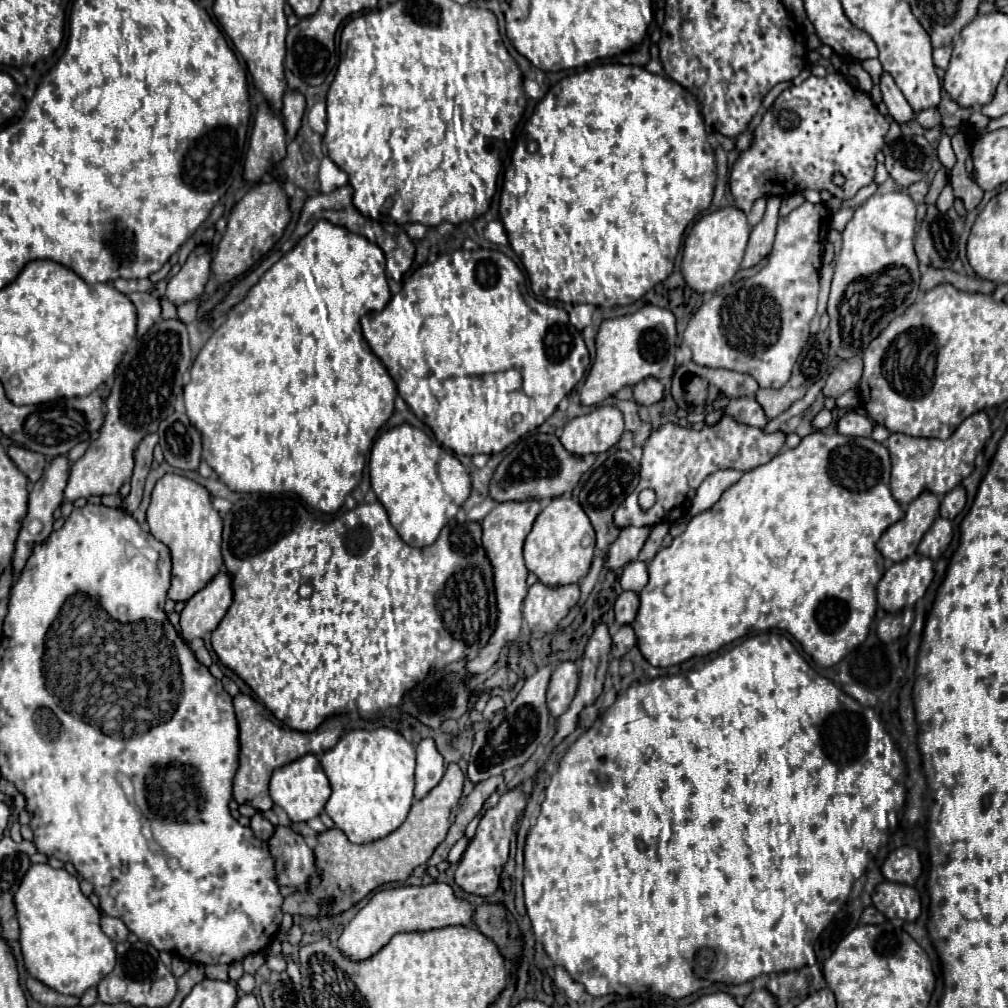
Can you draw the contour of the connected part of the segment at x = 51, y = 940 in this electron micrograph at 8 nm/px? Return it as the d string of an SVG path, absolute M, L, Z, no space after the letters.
M33 864L25 874L19 890L15 892L17 920L21 928L21 952L25 966L33 978L59 994L81 998L85 990L97 986L115 966L115 946L99 926L99 910L83 896L79 882L67 870L55 870L49 864Z

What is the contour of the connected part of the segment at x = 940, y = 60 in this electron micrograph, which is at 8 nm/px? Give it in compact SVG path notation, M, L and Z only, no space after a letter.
M941 46L941 48L935 48L933 50L933 62L935 62L935 66L939 66L939 68L947 68L949 66L949 60L951 60L951 46Z

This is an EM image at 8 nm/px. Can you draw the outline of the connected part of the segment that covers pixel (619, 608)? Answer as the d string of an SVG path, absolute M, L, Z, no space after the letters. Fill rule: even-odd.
M623 592L615 602L615 620L617 624L631 624L639 610L639 596L635 592Z

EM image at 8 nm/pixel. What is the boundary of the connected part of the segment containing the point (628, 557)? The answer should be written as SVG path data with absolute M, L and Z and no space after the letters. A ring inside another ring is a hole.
M627 526L621 530L619 538L611 544L609 552L607 552L607 566L609 570L619 570L625 564L637 560L645 540L651 534L651 526Z

